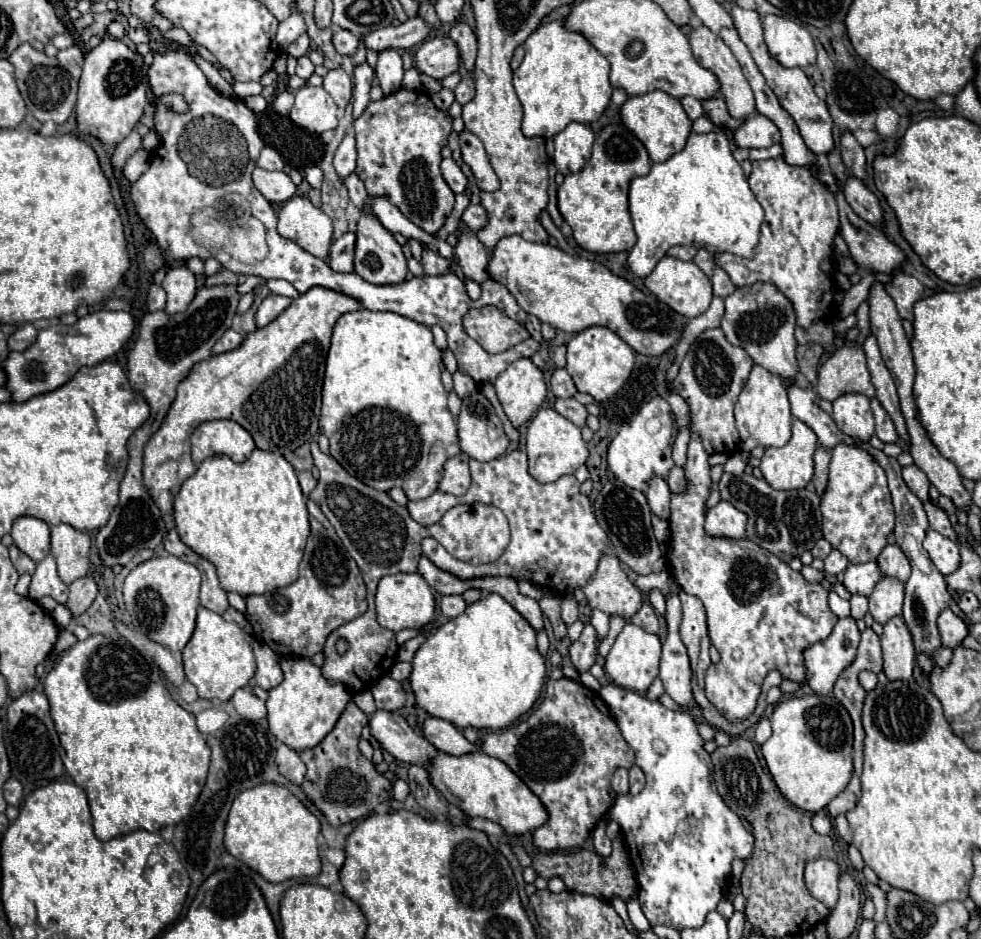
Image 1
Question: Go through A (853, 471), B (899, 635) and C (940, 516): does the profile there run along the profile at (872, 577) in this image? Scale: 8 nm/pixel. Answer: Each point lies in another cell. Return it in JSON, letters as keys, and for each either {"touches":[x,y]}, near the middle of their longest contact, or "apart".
{"A":{"touches":[863,562]},"B":"apart","C":"apart"}

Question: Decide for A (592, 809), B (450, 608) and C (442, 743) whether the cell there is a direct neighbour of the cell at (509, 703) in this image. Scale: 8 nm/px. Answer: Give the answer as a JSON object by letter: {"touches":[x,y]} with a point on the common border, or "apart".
{"A":{"touches":[540,697]},"B":{"touches":[454,617]},"C":{"touches":[446,720]}}

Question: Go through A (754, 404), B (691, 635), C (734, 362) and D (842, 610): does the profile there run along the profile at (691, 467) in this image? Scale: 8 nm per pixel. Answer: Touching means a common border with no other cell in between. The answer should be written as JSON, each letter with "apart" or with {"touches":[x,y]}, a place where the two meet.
{"A":"apart","B":{"touches":[702,604]},"C":{"touches":[701,442]},"D":{"touches":[830,608]}}

